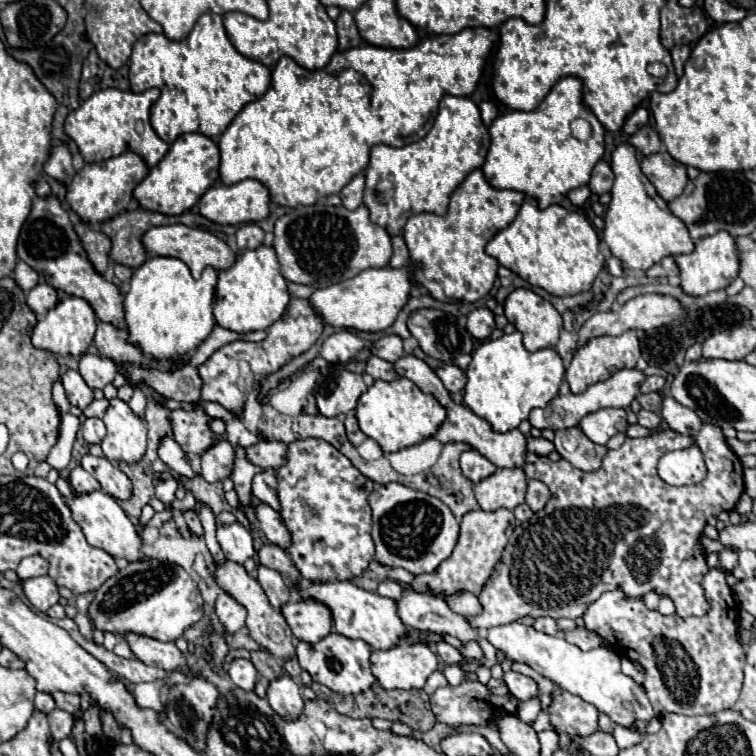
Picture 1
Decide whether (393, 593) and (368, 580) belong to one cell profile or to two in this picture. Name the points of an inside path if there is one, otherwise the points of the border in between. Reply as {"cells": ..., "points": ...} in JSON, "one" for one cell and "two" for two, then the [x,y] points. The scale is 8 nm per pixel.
{"cells":"two","points":[[377,592],[378,585],[383,580],[386,579],[393,579],[394,581],[398,581],[398,583],[408,586]]}

